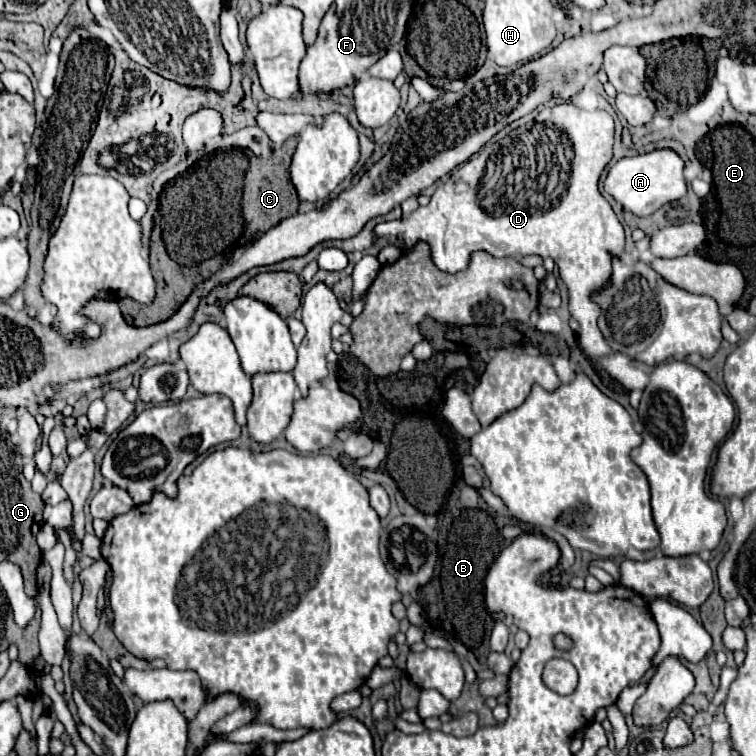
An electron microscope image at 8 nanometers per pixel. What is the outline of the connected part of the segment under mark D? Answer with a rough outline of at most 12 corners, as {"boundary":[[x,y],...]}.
{"boundary":[[543,108],[430,203],[374,227],[466,269],[470,251],[552,257],[588,357],[588,299],[624,229],[598,189],[614,119]]}

